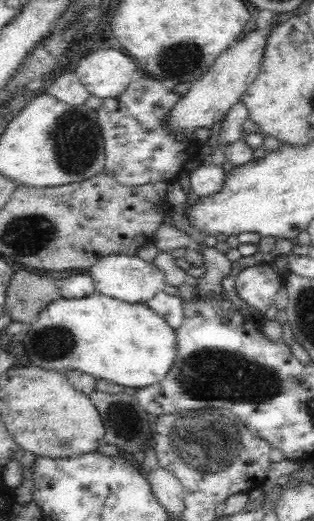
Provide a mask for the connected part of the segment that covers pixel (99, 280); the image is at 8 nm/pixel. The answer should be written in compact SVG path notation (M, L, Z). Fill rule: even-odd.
M137 255L101 256L89 270L96 292L128 303L144 303L158 292L164 291L167 285L164 272L152 261L145 261Z

